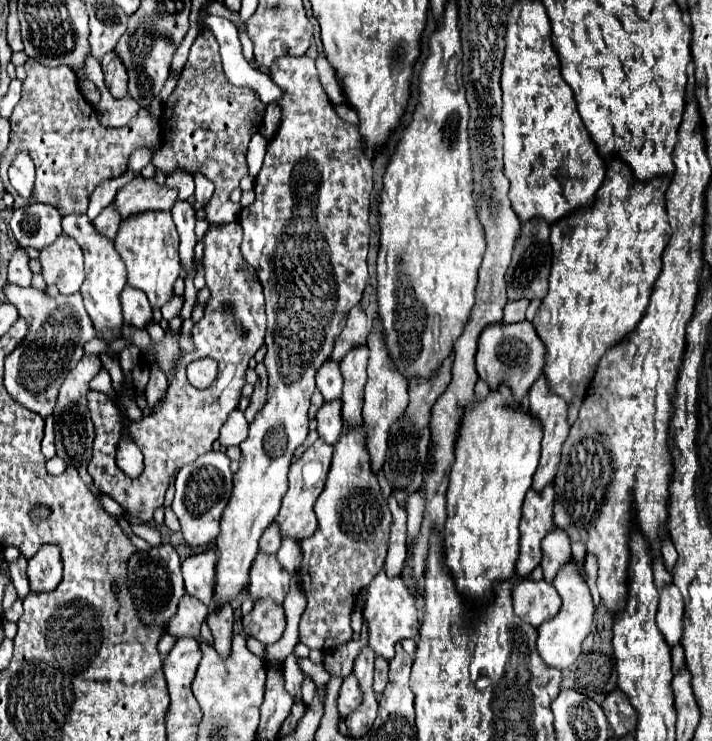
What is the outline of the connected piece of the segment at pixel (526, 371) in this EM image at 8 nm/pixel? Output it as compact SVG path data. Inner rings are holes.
M525 319L513 325L507 323L493 323L483 329L477 343L475 353L475 367L483 381L487 381L493 387L507 383L515 395L515 401L523 401L527 391L531 389L533 381L541 375L545 367L545 345L537 337L537 331L533 325Z

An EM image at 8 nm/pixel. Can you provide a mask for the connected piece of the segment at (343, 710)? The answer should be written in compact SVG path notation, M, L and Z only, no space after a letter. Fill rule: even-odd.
M351 673L349 677L345 677L339 693L339 713L345 717L353 709L357 709L357 705L361 705L361 687L357 685L357 677L353 677Z

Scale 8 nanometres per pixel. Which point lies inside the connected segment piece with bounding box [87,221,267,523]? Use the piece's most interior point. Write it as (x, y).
(188, 421)

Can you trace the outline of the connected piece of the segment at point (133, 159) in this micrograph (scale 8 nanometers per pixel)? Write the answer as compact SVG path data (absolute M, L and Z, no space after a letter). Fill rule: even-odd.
M147 147L137 149L137 151L129 157L129 161L127 161L127 173L129 173L129 171L131 171L131 173L139 173L147 163L151 163L153 153L155 153L155 149L147 149Z

